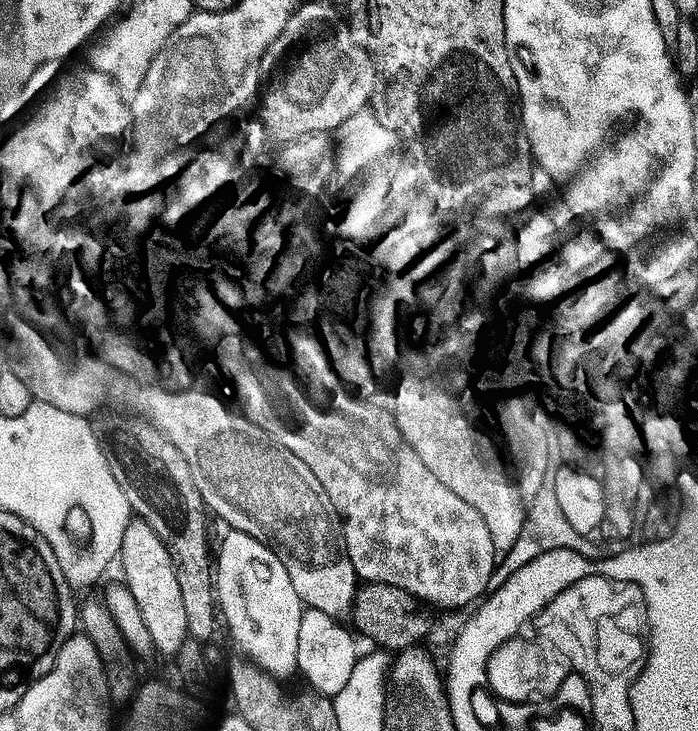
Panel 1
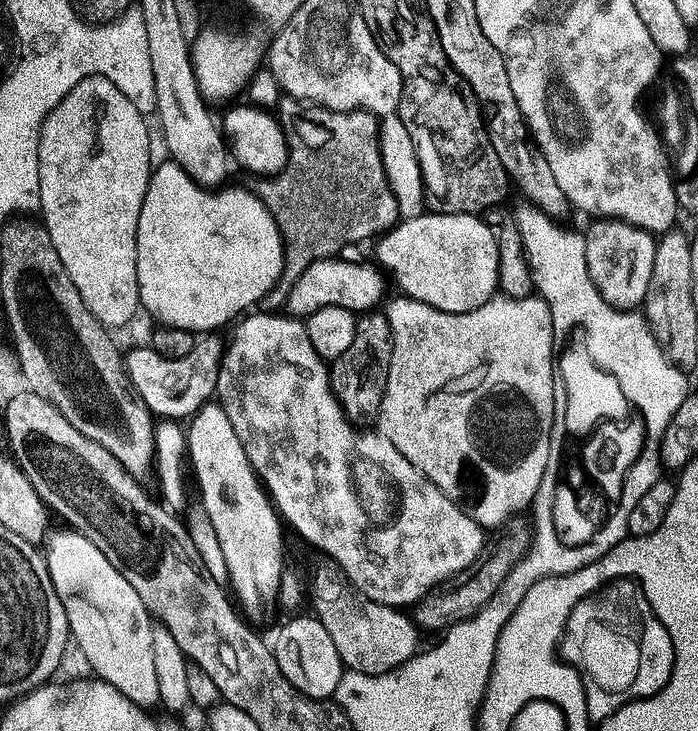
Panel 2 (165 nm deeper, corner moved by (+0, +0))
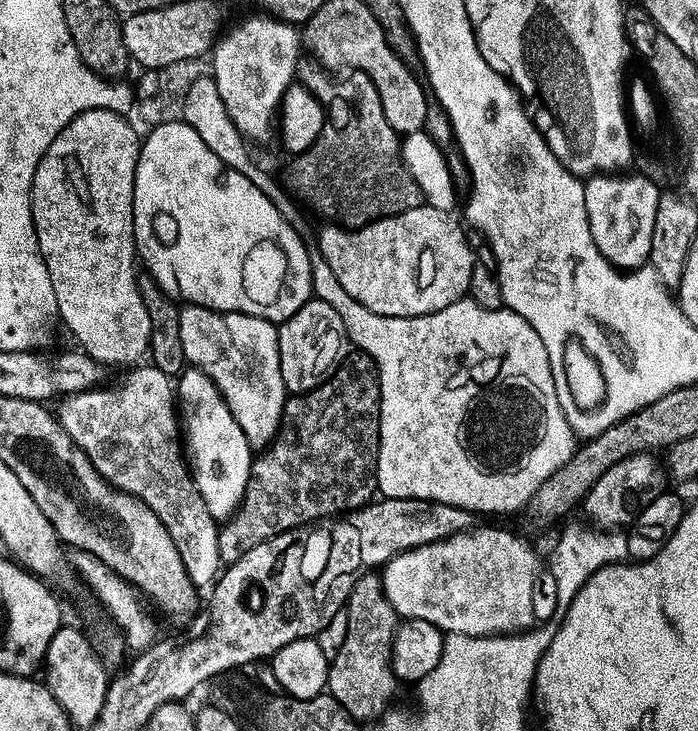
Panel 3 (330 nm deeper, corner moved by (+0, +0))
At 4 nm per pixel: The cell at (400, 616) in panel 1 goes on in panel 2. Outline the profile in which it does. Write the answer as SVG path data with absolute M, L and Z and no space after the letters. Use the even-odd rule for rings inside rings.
M516 518L507 525L505 534L501 540L491 541L490 546L485 547L477 558L462 574L458 574L452 580L447 580L445 584L435 588L428 593L428 597L421 600L414 608L414 619L416 627L421 633L437 632L443 634L449 632L454 626L474 618L495 596L500 595L502 586L506 586L506 578L514 574L514 566L526 558L526 554L532 549L532 534L534 528L531 523L527 524L524 518Z

